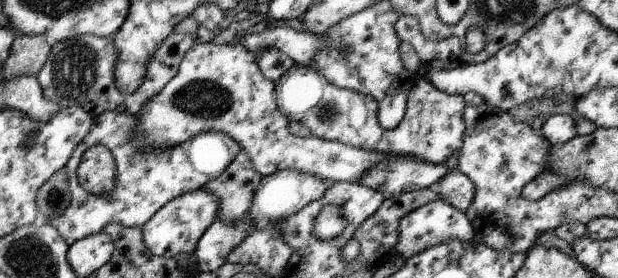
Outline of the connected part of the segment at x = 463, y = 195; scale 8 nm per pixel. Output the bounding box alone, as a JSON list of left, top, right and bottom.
[431,170,476,212]

